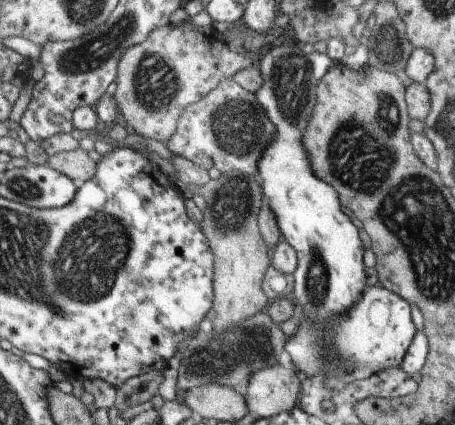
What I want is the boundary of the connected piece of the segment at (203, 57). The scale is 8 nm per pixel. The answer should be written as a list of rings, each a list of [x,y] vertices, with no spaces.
[[[192,22],[181,26],[163,25],[144,43],[132,46],[123,55],[113,97],[130,131],[145,139],[159,141],[167,148],[185,107],[199,102],[220,82],[236,77],[238,72],[254,64],[254,60],[232,52],[224,42],[224,34],[214,26],[201,28]]]

